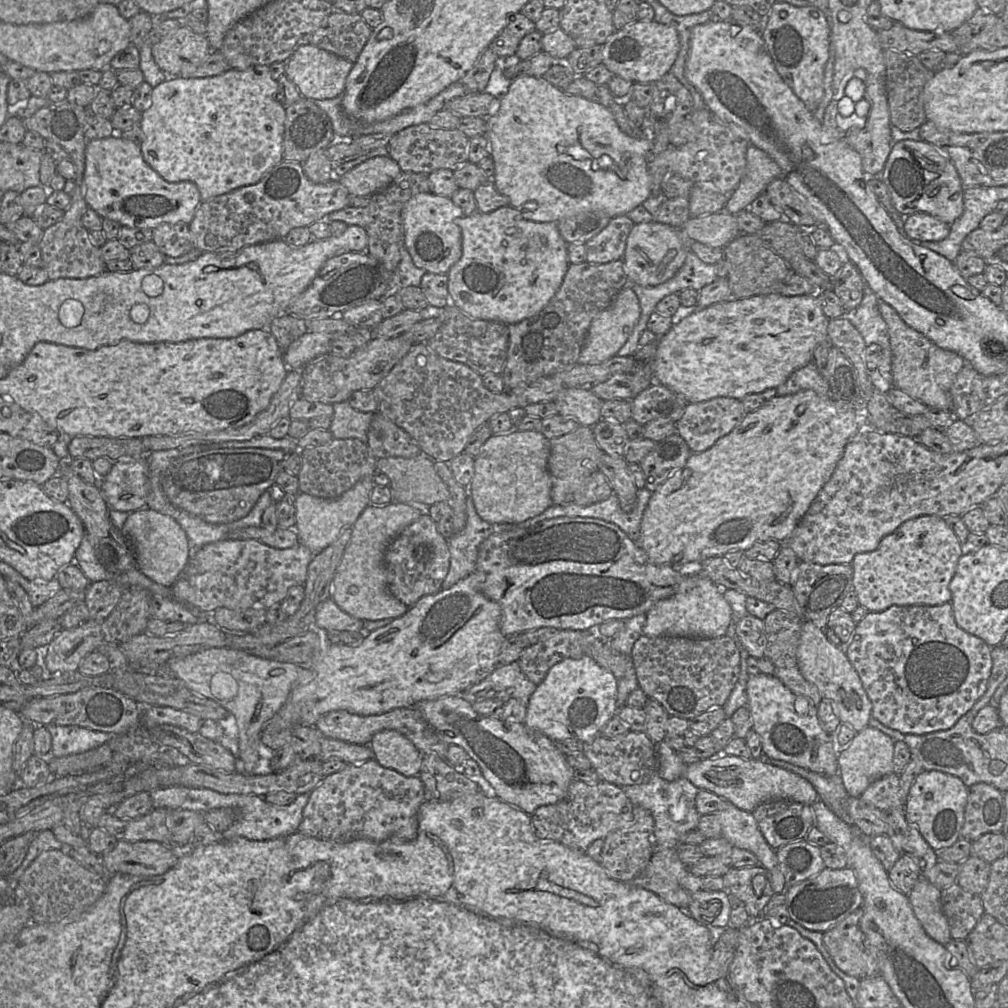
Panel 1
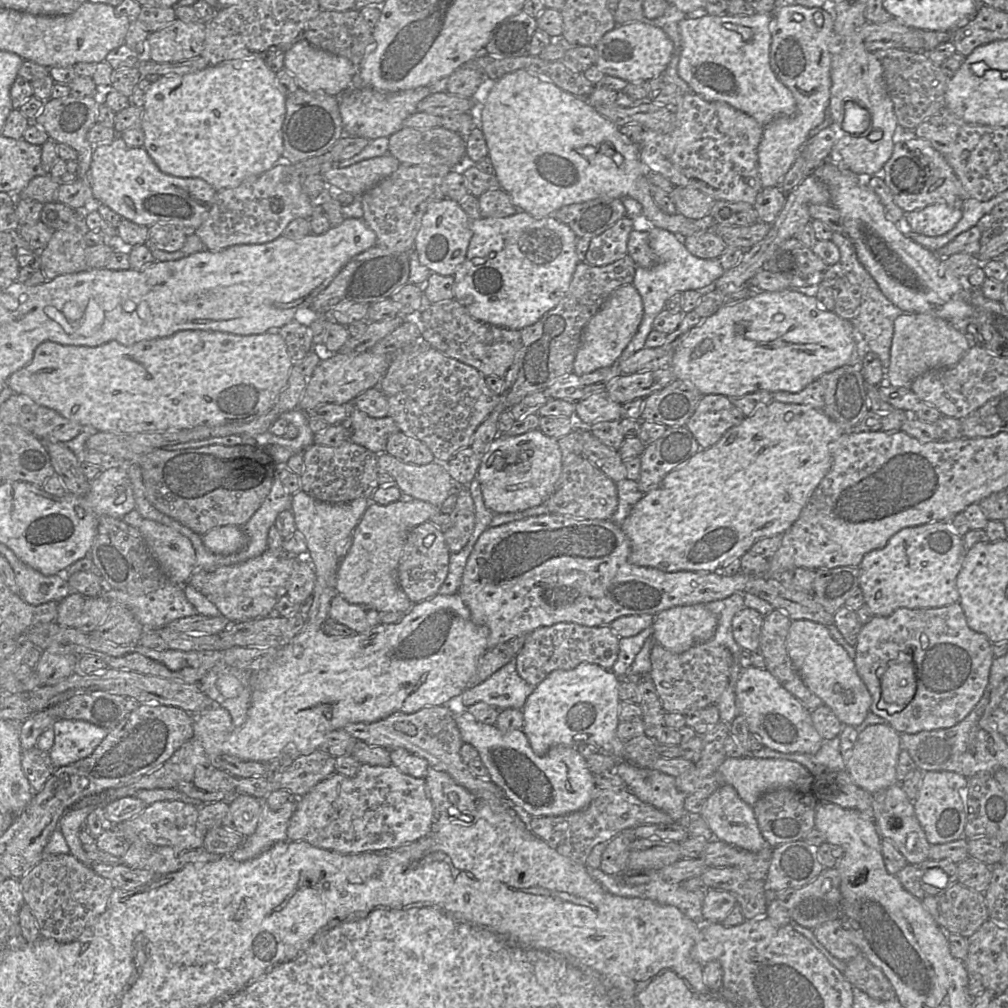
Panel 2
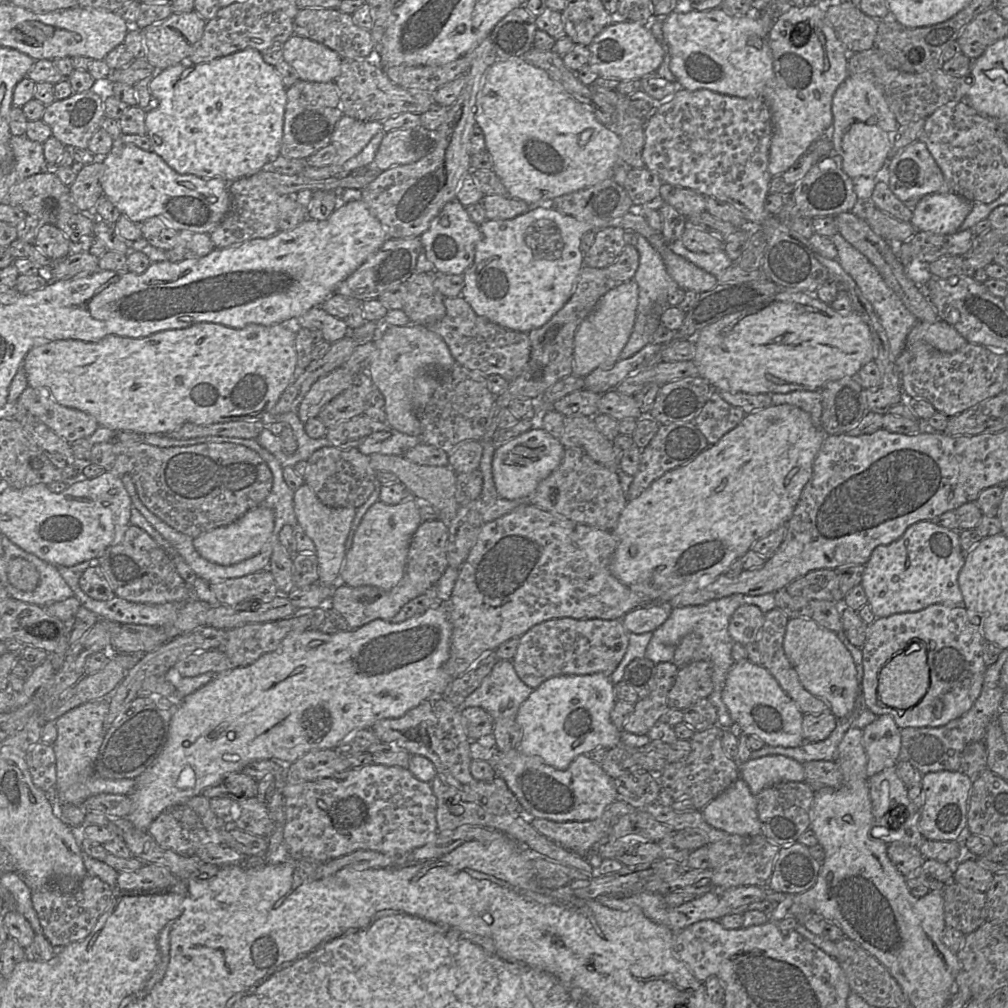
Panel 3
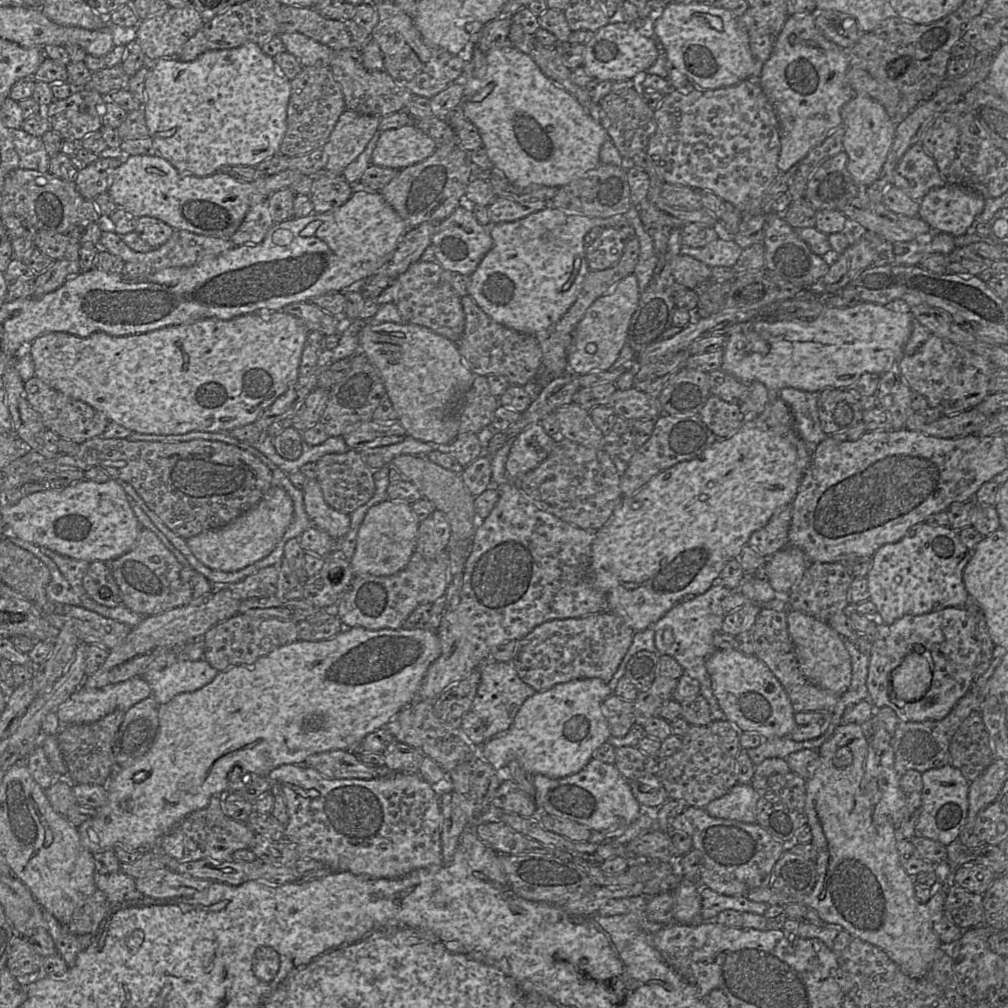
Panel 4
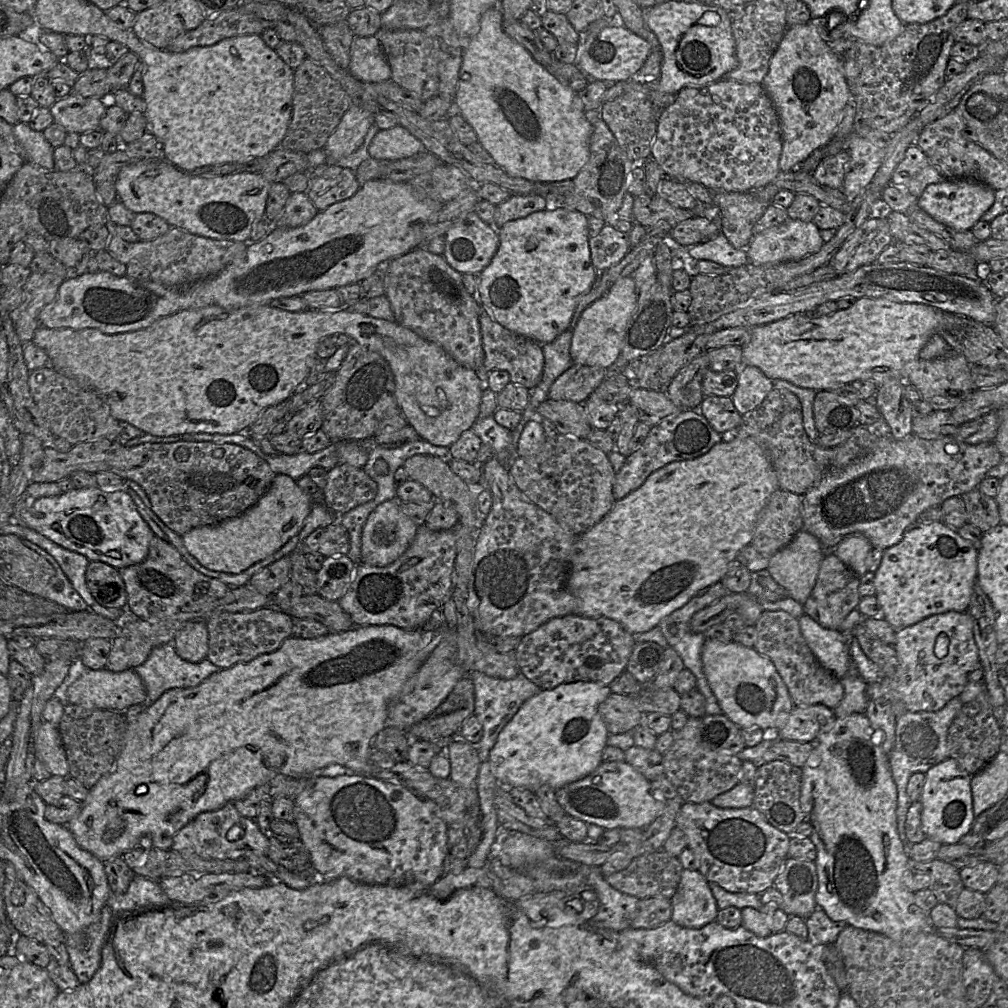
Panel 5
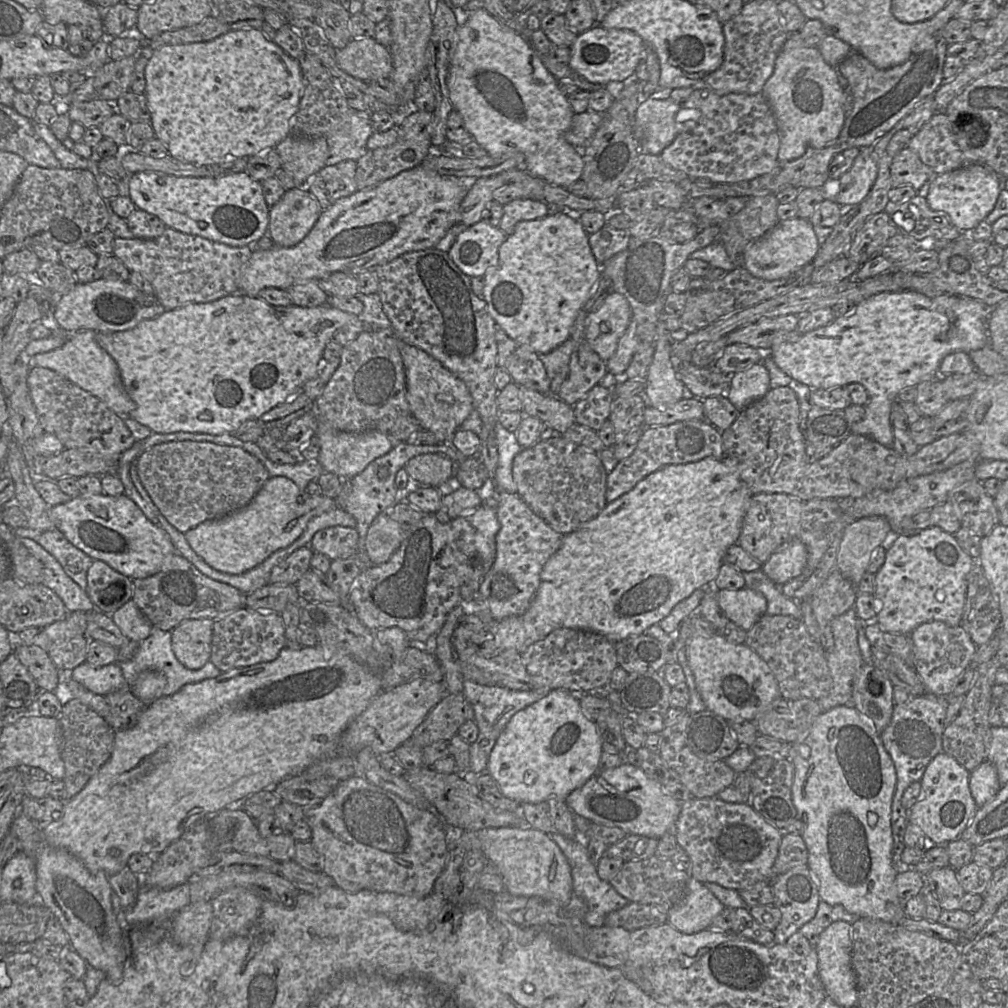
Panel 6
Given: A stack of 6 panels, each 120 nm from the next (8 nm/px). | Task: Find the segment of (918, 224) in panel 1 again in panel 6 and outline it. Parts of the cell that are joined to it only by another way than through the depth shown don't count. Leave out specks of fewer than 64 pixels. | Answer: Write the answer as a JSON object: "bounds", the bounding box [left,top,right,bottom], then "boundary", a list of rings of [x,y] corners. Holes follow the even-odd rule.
{"bounds":[925,163,1002,232],"boundary":[[[969,163],[935,176],[925,198],[932,210],[945,214],[962,232],[969,232],[993,210],[1002,185],[1002,178],[993,170],[982,164]]]}

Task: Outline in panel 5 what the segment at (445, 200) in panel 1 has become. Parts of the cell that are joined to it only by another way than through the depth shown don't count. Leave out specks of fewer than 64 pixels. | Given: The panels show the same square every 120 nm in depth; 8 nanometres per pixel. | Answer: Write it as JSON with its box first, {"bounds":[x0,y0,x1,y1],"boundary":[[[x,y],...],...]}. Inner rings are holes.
{"bounds":[443,210,500,274],"boundary":[[[475,210],[450,228],[445,237],[443,256],[446,262],[461,274],[480,274],[491,262],[498,249],[500,239],[495,226],[485,223]]]}

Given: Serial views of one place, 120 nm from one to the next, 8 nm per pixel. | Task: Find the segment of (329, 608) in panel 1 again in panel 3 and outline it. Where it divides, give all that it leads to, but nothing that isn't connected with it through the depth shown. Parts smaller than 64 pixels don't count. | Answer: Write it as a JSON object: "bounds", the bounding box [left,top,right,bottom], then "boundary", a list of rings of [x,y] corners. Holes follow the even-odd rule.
{"bounds":[327,573,425,629],"boundary":[[[405,573],[398,585],[388,591],[374,586],[351,587],[339,582],[327,603],[346,620],[351,629],[357,629],[376,619],[390,622],[406,603],[422,594],[425,593],[418,590]]]}

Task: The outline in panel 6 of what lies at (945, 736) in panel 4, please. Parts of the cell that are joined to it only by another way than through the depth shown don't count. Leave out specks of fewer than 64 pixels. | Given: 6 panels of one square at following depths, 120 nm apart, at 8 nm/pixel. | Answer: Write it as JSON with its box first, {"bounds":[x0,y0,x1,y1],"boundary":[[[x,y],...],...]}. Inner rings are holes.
{"bounds":[881,693,949,871],"boundary":[[[925,693],[910,696],[902,704],[895,704],[888,726],[881,732],[881,739],[886,751],[895,765],[897,784],[892,799],[891,829],[893,837],[892,860],[898,871],[903,869],[901,854],[904,850],[904,834],[908,824],[908,810],[902,805],[902,796],[906,788],[915,781],[920,781],[930,761],[942,751],[942,734],[949,705],[949,696]]]}

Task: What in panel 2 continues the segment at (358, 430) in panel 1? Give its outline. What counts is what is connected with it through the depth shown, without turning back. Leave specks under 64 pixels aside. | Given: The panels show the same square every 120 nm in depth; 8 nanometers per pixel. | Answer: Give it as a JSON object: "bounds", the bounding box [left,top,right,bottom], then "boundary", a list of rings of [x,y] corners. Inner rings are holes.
{"bounds":[341,407,400,455],"boundary":[[[356,407],[341,423],[348,431],[348,440],[379,455],[385,452],[390,434],[400,431],[389,417],[372,418]]]}

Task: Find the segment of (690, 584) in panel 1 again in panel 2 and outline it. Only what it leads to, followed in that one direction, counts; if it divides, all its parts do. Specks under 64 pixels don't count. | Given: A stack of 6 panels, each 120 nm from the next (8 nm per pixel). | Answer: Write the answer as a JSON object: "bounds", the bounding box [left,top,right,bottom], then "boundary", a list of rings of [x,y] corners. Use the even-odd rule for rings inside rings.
{"bounds":[651,603,717,653],"boundary":[[[704,603],[674,606],[654,616],[651,637],[667,650],[682,653],[711,639],[717,624],[716,616]]]}

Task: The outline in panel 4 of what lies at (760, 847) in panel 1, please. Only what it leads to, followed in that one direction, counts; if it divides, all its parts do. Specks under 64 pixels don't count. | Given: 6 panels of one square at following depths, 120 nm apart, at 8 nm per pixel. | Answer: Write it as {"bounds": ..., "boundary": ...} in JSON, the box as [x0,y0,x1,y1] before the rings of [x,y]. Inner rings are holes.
{"bounds":[704,783,758,823],"boundary":[[[737,783],[725,795],[711,801],[704,809],[714,818],[756,823],[758,795],[752,785]]]}

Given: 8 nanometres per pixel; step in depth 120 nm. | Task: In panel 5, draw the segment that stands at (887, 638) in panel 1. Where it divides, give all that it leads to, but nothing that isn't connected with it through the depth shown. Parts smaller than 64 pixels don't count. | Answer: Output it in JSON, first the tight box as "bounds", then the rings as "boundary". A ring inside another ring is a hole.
{"bounds":[876,612,979,712],"boundary":[[[966,612],[936,614],[897,629],[893,647],[898,659],[897,670],[893,676],[876,682],[881,683],[882,694],[889,702],[901,700],[910,712],[938,711],[959,696],[968,683],[968,673],[979,661],[973,621]]]}

